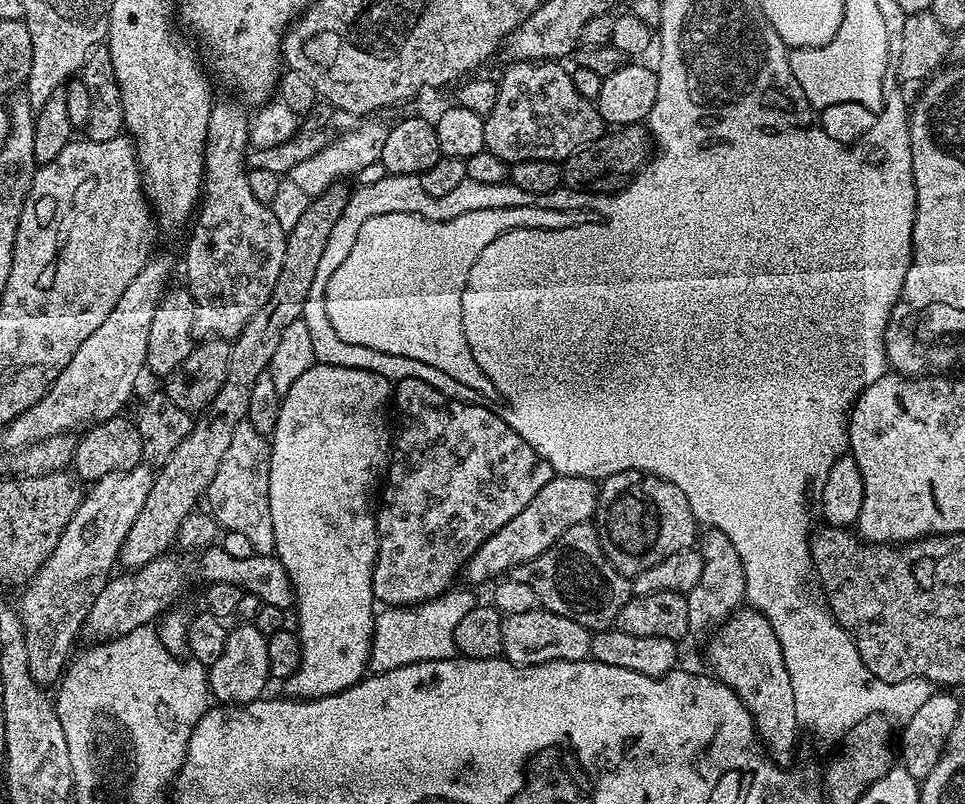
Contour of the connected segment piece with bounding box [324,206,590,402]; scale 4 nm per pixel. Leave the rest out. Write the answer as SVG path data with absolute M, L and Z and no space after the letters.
M490 206L486 210L470 210L470 214L458 214L458 218L450 218L449 220L431 220L430 218L422 218L419 214L378 214L366 218L366 222L362 222L362 226L358 230L352 252L346 254L346 262L342 262L342 266L338 266L335 276L332 277L324 291L326 314L330 318L330 326L334 326L338 338L342 338L342 342L354 342L354 346L369 343L368 327L372 324L372 280L360 272L368 272L372 268L371 262L364 256L376 256L376 340L374 340L374 347L382 350L382 354L398 354L402 358L414 358L426 366L434 366L436 369L442 370L442 374L450 374L450 378L462 382L462 386L466 386L469 393L475 394L477 392L480 395L477 397L481 401L499 401L500 395L498 390L494 390L494 382L490 382L490 378L486 378L486 370L482 370L482 366L478 366L478 361L474 359L474 354L470 350L470 342L466 342L466 334L462 326L462 294L466 286L466 278L470 278L470 270L474 270L474 262L478 262L478 254L482 254L482 250L486 250L486 246L490 246L490 242L494 242L494 238L498 238L510 230L525 228L526 230L553 232L554 230L586 224L589 223L589 220L590 216L587 212L558 210L557 208L543 208L542 206Z

